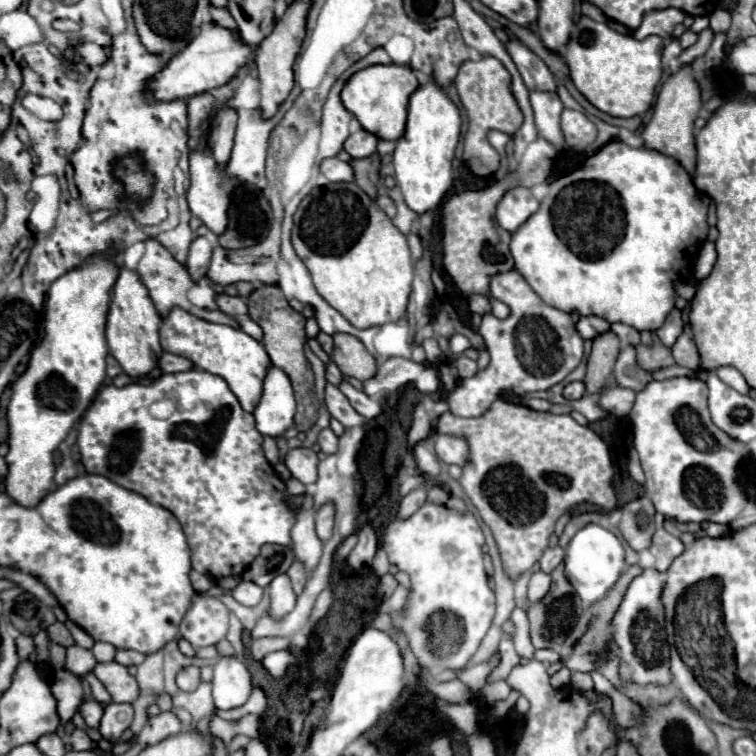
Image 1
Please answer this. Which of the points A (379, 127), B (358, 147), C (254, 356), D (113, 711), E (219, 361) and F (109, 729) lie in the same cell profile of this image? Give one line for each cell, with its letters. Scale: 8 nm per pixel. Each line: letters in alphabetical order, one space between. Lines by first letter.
A
B
C E
D F

